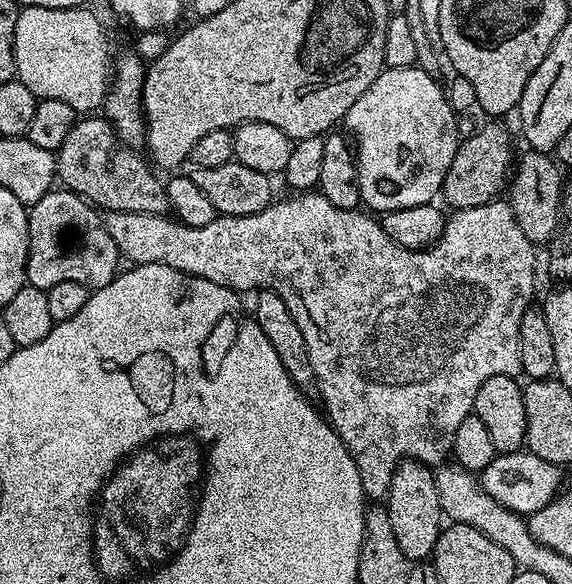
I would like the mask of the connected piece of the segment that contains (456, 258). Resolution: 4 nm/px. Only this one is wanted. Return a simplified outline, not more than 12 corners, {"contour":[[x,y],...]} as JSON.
{"contour":[[319,191],[191,227],[106,212],[122,258],[299,323],[385,499],[521,373],[534,242],[505,199],[428,249]]}

